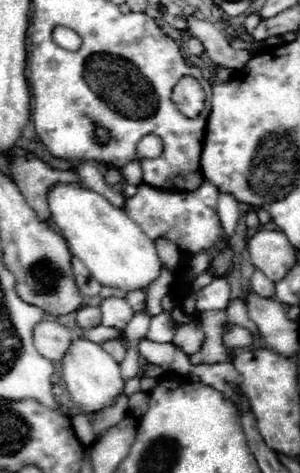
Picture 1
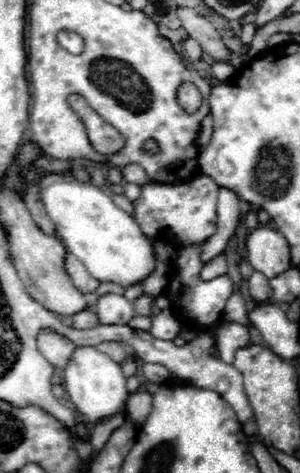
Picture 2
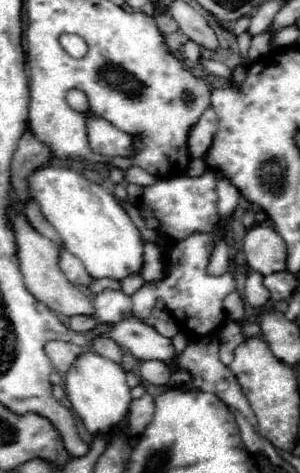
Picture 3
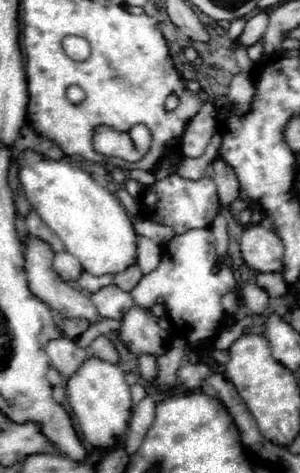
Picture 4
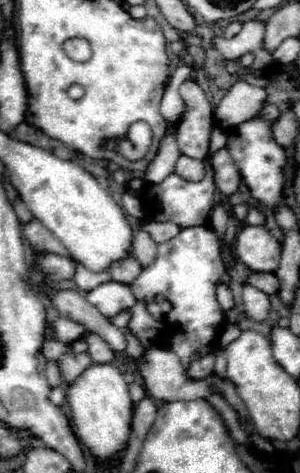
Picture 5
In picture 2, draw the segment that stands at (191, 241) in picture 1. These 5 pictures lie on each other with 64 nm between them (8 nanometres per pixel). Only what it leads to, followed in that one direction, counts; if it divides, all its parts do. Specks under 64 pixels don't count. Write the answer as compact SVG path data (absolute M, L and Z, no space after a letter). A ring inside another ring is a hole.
M206 174L186 182L150 182L142 186L140 198L134 202L134 220L148 238L164 236L178 246L204 244L216 232L216 200L218 184Z

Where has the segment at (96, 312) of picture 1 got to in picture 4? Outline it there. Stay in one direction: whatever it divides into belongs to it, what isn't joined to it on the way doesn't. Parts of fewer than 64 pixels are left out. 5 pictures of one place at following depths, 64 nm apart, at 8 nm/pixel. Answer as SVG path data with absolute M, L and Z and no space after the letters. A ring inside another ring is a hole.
M66 318L62 324L60 324L60 332L66 336L66 338L70 338L70 340L76 340L82 332L86 332L88 330L88 322L84 322L84 320L72 320L72 318Z

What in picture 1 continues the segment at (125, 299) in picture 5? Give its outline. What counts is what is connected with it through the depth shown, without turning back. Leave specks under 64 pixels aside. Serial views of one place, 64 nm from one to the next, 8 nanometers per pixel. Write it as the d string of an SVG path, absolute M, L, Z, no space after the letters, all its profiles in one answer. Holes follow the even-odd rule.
M116 296L104 298L100 304L100 310L102 310L102 324L104 326L114 326L114 328L124 330L126 324L130 322L130 306L124 298L116 298Z

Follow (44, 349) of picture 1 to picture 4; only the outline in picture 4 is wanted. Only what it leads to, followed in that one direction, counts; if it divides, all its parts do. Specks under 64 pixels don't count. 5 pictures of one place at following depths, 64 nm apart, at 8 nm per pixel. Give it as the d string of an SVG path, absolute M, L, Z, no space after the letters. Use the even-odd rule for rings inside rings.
M56 338L46 344L46 354L52 362L52 366L64 376L70 378L78 372L80 364L84 364L90 354L84 348L78 348L74 340L70 338Z

